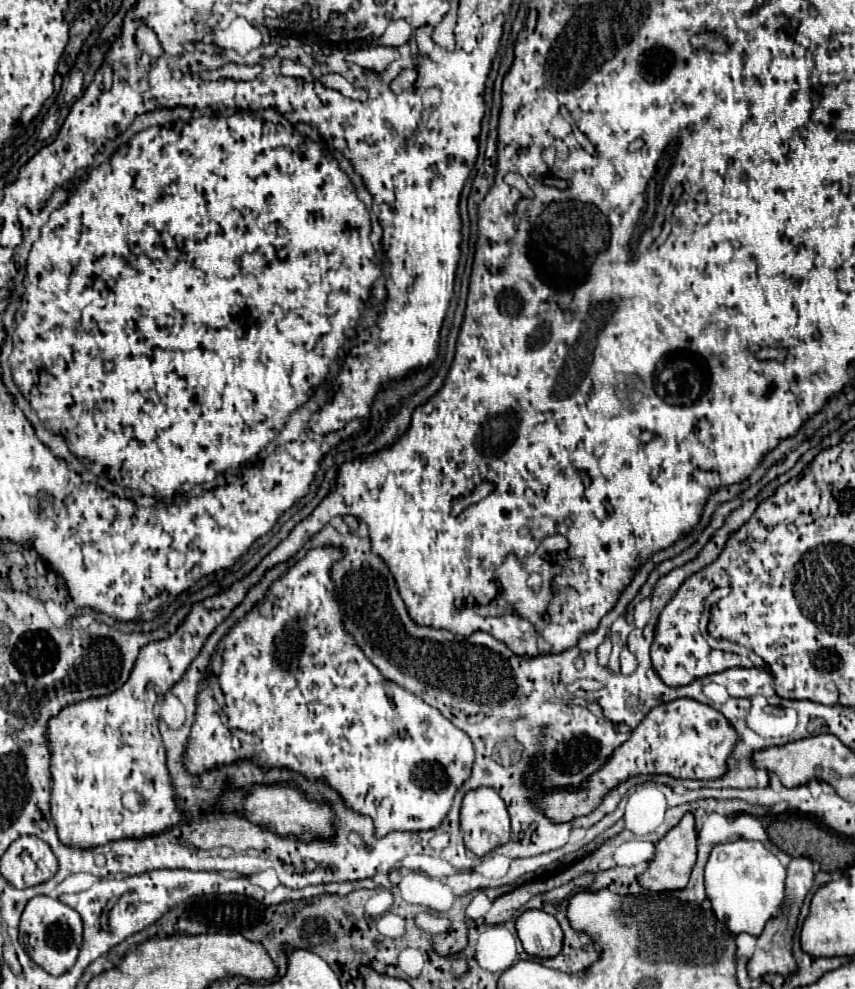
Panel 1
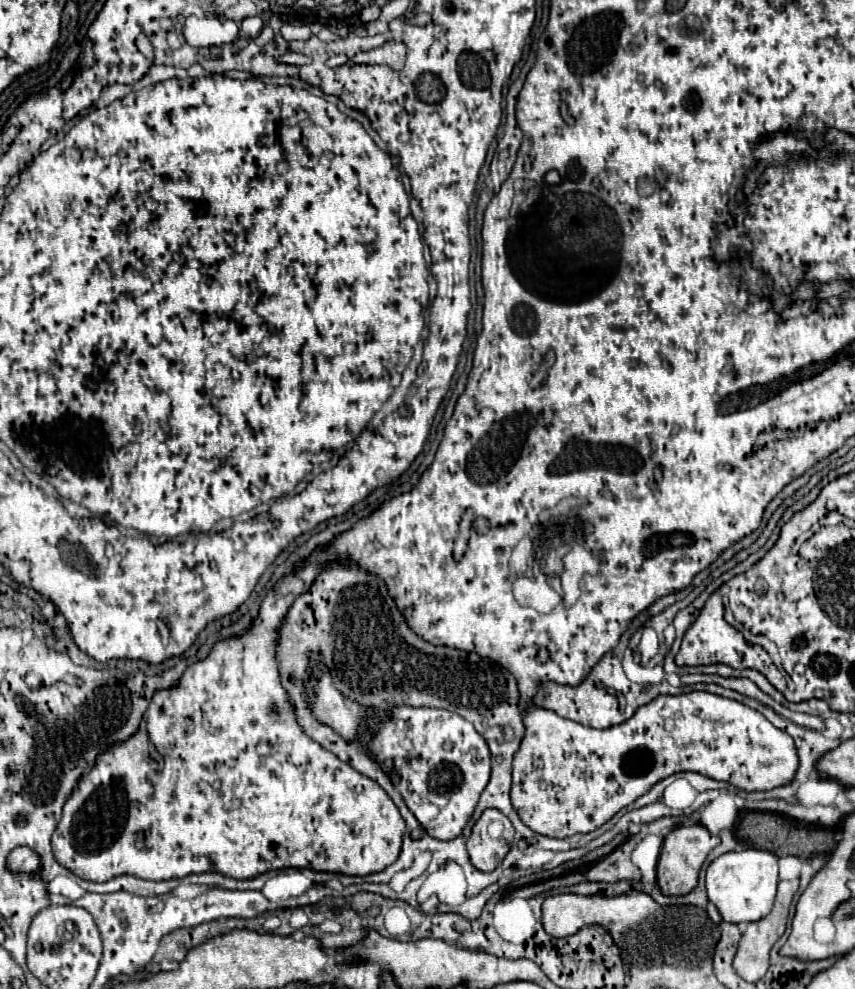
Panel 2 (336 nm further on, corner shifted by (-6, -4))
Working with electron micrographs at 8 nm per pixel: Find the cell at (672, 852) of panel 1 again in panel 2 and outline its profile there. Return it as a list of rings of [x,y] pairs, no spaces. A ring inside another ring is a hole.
[[[702,824],[674,828],[664,838],[658,868],[656,868],[658,886],[660,886],[662,894],[666,894],[666,896],[684,896],[684,894],[692,892],[696,888],[696,884],[698,884],[698,874],[700,874],[700,868],[702,868],[706,856],[718,844],[720,844],[720,838],[716,834],[712,834],[712,832],[708,832],[708,828],[704,828]]]

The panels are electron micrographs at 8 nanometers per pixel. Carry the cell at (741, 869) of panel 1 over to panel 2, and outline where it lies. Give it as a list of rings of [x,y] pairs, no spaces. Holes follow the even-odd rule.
[[[744,848],[740,852],[726,852],[716,858],[706,870],[708,900],[718,908],[724,922],[750,924],[764,918],[776,896],[778,884],[778,858],[768,850]]]

